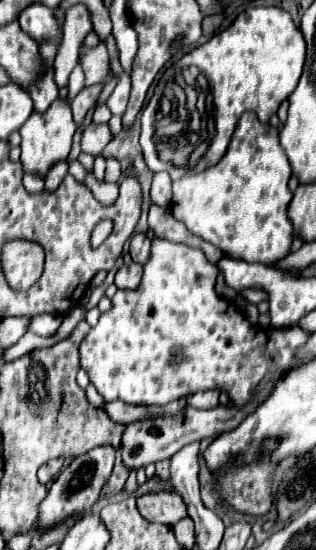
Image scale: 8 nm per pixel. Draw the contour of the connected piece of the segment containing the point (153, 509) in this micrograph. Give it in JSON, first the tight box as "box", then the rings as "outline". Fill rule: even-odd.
{"box":[138,492,188,524],"outline":[[[152,492],[138,498],[138,512],[152,522],[160,524],[176,524],[188,512],[182,496],[178,492]]]}

